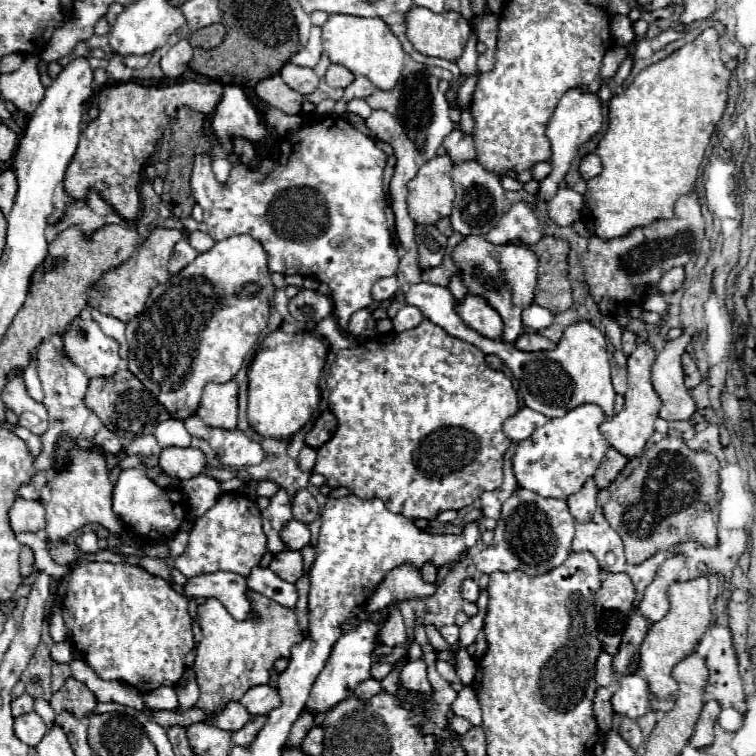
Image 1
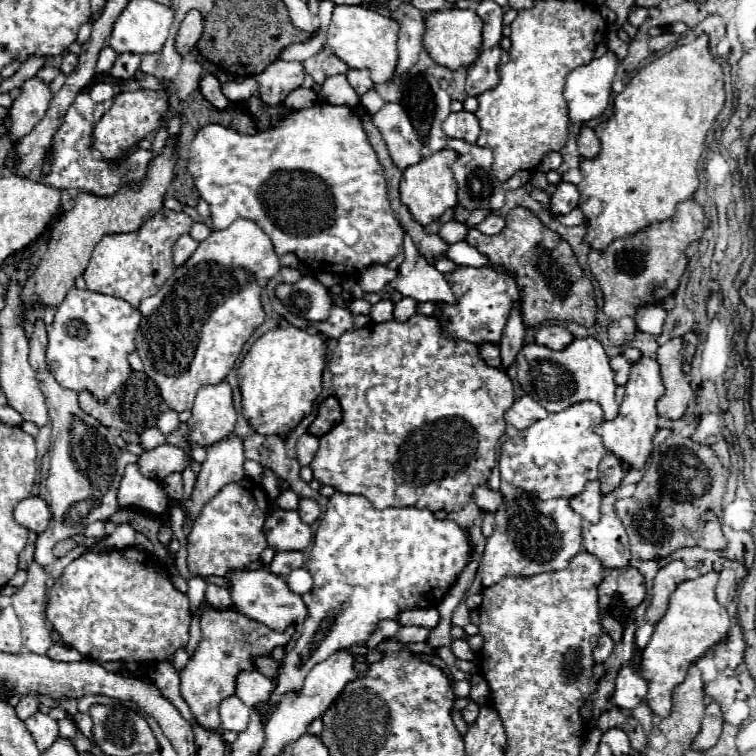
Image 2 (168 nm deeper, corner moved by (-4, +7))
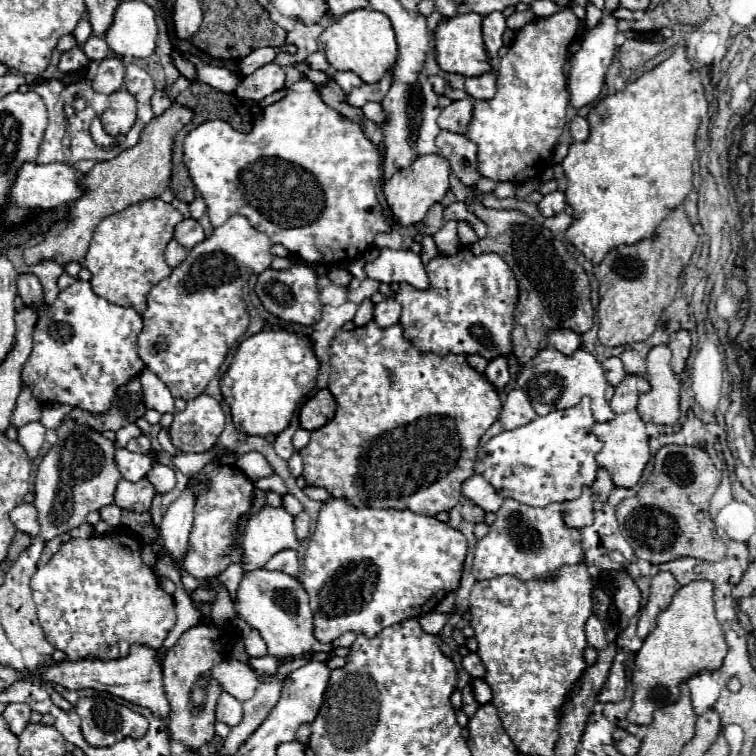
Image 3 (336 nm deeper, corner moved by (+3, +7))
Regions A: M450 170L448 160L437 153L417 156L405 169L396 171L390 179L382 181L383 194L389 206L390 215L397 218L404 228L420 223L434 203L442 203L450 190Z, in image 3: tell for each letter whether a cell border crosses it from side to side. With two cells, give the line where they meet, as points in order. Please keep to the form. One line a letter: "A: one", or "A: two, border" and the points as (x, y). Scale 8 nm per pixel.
A: one

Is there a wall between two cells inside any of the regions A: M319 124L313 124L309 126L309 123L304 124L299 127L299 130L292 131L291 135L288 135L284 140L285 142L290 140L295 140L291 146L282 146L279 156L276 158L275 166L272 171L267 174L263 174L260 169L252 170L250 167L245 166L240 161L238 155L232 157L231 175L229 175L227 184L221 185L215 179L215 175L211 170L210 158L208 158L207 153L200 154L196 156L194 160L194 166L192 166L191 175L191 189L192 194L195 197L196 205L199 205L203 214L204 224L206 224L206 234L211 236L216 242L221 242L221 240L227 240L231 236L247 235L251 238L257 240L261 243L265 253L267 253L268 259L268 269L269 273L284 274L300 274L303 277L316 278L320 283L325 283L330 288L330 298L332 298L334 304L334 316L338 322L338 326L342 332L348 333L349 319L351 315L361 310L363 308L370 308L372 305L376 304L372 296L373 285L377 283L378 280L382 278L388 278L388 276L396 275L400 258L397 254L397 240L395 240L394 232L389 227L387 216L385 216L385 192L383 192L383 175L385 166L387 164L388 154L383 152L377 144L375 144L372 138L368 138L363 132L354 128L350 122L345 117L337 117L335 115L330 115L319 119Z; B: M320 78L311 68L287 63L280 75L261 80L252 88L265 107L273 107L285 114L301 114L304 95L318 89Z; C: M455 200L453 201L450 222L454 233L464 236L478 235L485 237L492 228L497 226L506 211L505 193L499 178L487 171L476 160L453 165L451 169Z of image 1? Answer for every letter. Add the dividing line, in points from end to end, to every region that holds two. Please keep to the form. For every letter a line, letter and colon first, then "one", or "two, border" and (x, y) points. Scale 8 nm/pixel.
A: one
B: two, border (280, 74), (280, 77), (292, 89), (304, 94)
C: one

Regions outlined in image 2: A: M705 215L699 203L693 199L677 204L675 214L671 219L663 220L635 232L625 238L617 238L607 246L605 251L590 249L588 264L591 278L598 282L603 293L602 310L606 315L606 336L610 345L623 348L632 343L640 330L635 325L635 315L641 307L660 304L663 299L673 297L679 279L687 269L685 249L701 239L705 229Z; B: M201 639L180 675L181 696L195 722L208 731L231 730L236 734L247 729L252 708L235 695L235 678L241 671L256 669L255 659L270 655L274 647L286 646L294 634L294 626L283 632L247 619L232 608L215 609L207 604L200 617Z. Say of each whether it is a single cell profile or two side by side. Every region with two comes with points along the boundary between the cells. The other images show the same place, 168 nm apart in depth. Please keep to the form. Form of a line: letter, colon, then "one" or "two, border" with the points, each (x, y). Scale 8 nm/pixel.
A: one
B: two, border (234, 695), (230, 694), (219, 704), (218, 711), (221, 729)

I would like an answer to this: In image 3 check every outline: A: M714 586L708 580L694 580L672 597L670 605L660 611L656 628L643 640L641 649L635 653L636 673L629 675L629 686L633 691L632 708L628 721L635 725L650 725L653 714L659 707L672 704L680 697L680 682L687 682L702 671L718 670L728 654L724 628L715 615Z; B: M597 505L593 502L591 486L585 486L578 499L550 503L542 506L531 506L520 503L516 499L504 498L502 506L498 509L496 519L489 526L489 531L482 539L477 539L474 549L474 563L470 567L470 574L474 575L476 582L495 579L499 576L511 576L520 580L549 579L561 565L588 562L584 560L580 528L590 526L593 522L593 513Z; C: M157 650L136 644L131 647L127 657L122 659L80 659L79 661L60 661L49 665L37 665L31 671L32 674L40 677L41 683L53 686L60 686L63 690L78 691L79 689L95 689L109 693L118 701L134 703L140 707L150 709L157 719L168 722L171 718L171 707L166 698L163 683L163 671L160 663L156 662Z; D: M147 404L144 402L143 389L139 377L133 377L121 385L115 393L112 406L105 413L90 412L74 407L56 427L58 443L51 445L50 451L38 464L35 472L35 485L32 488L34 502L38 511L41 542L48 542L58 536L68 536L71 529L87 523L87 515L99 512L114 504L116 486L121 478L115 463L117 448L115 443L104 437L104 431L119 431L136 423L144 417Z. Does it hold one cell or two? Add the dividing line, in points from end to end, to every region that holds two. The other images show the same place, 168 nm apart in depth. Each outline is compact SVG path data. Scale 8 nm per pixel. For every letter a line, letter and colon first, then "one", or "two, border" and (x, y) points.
A: one
B: two, border (561, 504), (563, 520), (569, 526), (579, 530)
C: one
D: two, border (68, 416), (80, 423), (88, 424), (101, 433)

